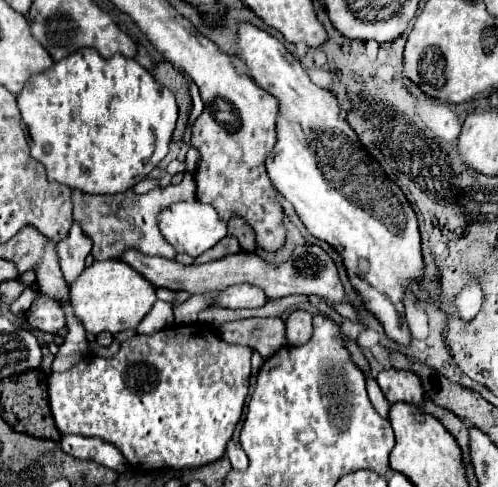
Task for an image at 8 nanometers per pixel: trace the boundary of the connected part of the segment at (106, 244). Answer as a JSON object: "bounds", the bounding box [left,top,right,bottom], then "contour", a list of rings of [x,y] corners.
{"bounds":[73,172,195,260],"contour":[[[185,172],[181,184],[167,186],[167,188],[153,188],[147,194],[135,194],[133,190],[127,190],[123,194],[103,194],[93,196],[75,190],[73,192],[73,220],[77,220],[83,228],[83,232],[93,240],[93,258],[95,260],[107,260],[107,258],[119,258],[125,248],[139,248],[141,252],[175,258],[177,252],[167,244],[167,240],[161,236],[157,226],[157,212],[167,208],[167,204],[181,202],[181,200],[195,200],[195,182],[189,172]]]}

